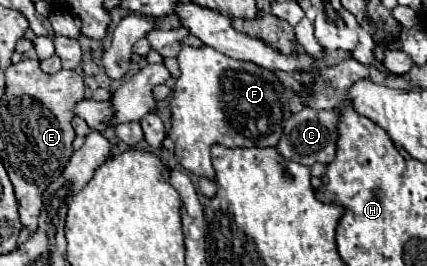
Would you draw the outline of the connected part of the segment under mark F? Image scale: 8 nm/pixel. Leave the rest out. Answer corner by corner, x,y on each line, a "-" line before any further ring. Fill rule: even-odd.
182,47
178,53
178,63
182,75
174,85
174,95
170,101
172,129
168,137
174,141
176,159
186,171
194,173
196,177
214,179
214,167
210,163
210,147
216,143
224,147
276,147
282,133
282,123
292,115
290,113
292,91
286,89
274,73
248,61
230,59
210,47
202,49

